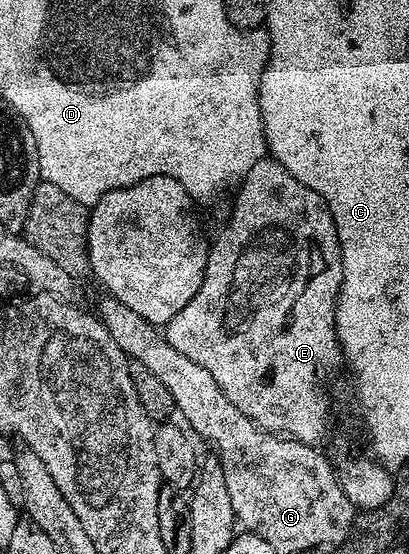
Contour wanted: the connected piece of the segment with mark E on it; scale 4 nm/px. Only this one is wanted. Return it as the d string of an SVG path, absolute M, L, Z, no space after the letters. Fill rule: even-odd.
M264 159L256 163L256 167L252 167L252 171L248 171L245 177L241 178L238 187L238 194L234 197L234 210L231 211L230 222L226 225L226 233L220 234L209 246L204 283L192 299L192 303L188 303L188 307L184 307L184 311L180 311L180 315L176 315L164 327L164 336L167 343L180 355L204 367L204 371L208 371L208 375L216 379L216 387L224 391L232 407L241 411L258 428L292 441L316 443L327 436L326 424L330 421L330 409L326 406L326 389L322 386L322 380L329 369L337 370L342 364L342 348L338 344L338 336L334 330L334 312L338 306L342 286L342 248L338 242L334 220L324 199L320 199L316 191L304 187L304 183L292 179L292 175L288 175L288 171L284 171L284 167L280 167L280 163L273 159Z

